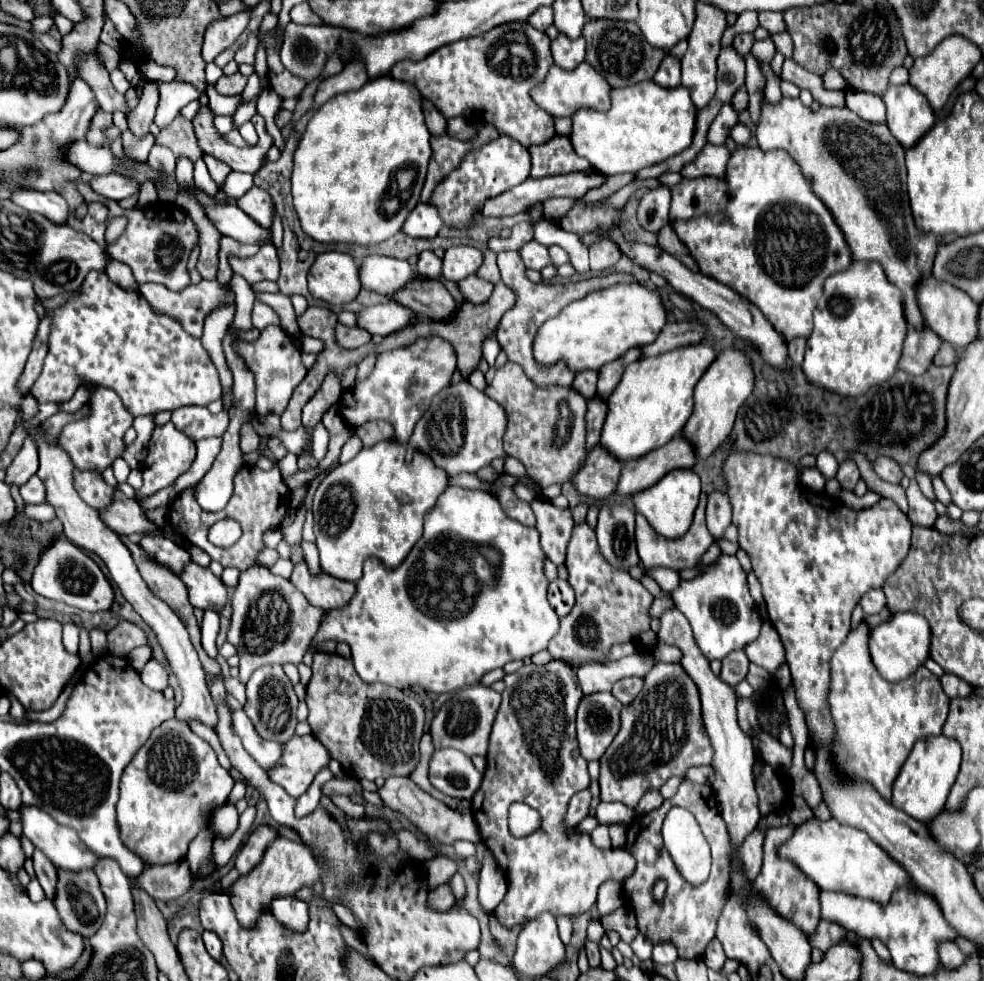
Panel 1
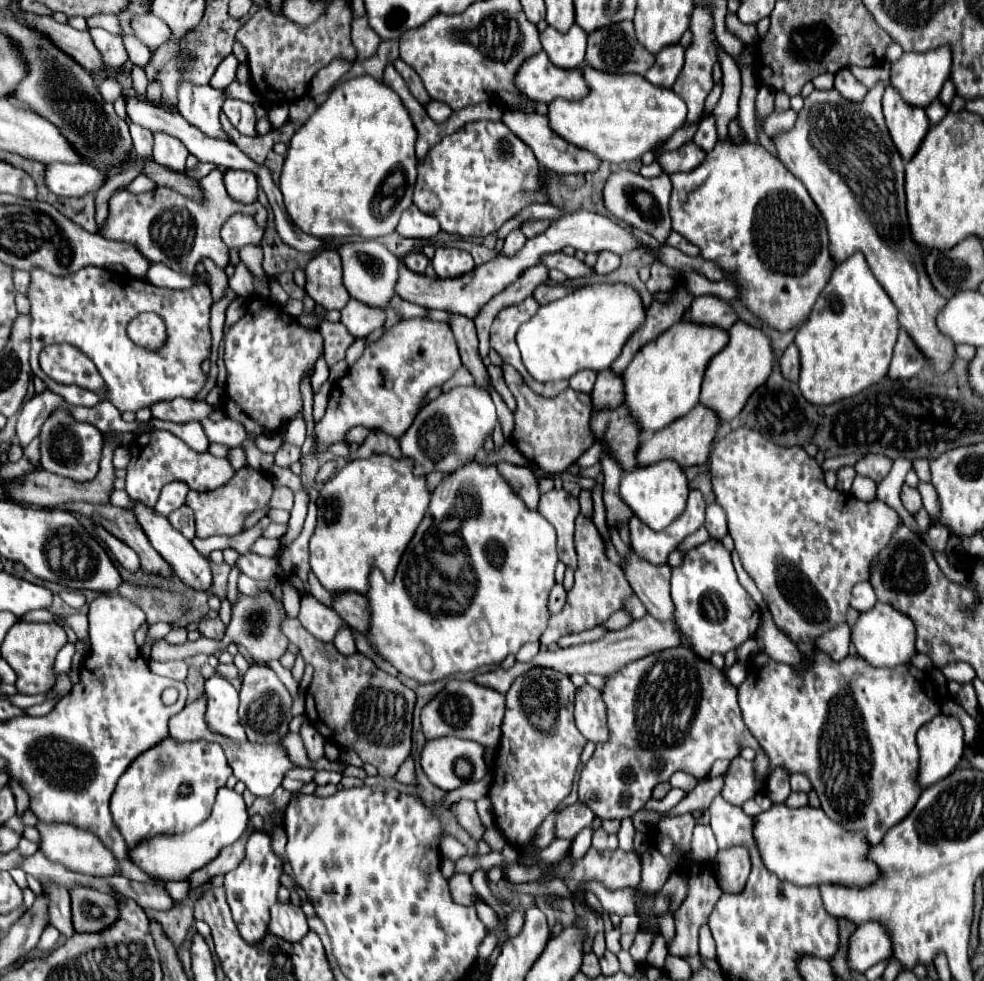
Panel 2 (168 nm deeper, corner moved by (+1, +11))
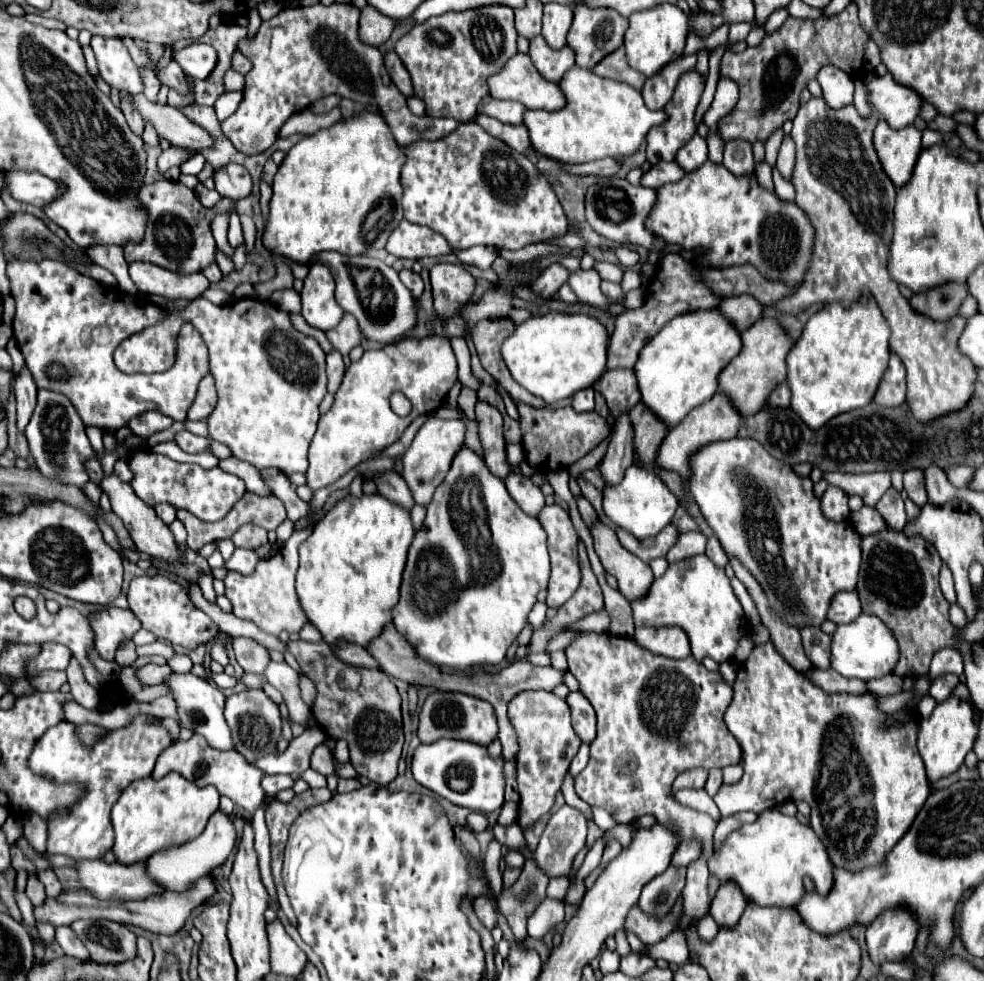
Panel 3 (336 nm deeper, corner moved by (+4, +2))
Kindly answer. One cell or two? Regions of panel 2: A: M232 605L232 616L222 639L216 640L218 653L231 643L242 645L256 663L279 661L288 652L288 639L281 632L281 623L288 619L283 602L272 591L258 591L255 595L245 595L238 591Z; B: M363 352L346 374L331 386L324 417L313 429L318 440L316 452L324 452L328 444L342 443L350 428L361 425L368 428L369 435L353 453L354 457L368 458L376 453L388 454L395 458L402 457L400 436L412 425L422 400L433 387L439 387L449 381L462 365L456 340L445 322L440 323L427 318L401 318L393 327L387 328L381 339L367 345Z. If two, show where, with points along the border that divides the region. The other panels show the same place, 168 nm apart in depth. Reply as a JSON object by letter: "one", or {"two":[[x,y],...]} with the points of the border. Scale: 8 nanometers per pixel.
{"A":"one","B":{"two":[[369,430],[374,427],[381,428],[398,439]]}}

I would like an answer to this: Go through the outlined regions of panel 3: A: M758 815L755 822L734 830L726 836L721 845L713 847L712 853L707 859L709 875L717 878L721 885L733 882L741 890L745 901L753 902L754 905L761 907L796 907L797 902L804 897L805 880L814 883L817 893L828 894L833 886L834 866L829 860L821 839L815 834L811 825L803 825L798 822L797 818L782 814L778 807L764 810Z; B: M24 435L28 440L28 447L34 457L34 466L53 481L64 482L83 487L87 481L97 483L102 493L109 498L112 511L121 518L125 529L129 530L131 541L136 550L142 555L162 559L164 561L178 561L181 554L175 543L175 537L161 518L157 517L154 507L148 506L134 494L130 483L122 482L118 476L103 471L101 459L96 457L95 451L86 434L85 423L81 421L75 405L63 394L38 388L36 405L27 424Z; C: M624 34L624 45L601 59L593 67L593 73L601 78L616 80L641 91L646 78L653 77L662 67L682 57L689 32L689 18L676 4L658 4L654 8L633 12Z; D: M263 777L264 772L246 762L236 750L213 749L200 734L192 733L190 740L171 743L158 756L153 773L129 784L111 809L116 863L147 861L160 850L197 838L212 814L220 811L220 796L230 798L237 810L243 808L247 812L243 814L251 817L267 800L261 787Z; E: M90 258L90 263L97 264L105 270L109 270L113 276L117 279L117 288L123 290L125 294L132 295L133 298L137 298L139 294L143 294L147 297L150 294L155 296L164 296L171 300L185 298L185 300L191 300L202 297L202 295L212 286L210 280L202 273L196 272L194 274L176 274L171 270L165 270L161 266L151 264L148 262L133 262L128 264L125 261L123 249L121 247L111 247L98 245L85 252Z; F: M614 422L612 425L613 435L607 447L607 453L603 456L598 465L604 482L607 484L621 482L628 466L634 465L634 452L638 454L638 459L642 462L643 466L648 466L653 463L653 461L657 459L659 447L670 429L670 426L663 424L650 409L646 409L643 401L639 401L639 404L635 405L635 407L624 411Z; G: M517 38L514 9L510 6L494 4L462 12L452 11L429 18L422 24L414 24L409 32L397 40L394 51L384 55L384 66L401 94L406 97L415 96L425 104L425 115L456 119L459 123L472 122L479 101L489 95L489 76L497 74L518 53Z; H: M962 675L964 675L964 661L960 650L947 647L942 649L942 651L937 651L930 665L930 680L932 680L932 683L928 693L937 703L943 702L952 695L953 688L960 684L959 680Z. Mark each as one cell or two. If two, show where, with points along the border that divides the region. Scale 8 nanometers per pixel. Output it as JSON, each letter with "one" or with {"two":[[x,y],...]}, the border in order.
{"A":"one","B":{"two":[[96,457],[91,457],[84,464],[89,480]]},"C":{"two":[[624,45],[626,61],[646,77]]},"D":{"two":[[149,775],[157,779],[169,772],[180,773],[198,786],[211,785],[220,795]]},"E":{"two":[[129,264],[127,269],[129,277],[139,293]]},"F":{"two":[[628,411],[633,429],[633,449],[635,451]]},"G":{"two":[[394,50],[409,75],[414,95]]},"H":{"two":[[960,676],[955,673],[944,672],[938,674],[932,680]]}}

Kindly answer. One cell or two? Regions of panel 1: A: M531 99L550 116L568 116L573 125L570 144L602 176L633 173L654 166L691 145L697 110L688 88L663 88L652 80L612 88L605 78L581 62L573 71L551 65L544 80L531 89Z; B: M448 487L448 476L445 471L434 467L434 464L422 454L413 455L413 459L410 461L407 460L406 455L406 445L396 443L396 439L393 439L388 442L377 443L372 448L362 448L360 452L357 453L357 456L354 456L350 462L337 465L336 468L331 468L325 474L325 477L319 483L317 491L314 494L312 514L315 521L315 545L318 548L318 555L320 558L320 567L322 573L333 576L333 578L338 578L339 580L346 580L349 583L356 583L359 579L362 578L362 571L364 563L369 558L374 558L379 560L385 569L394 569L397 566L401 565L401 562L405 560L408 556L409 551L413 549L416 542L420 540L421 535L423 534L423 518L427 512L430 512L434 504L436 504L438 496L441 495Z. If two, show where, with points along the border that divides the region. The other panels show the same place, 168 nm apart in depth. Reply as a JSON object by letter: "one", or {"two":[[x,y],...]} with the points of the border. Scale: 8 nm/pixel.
{"A":{"two":[[612,88],[609,93],[609,106],[605,110],[581,107],[570,117]]},"B":"one"}

